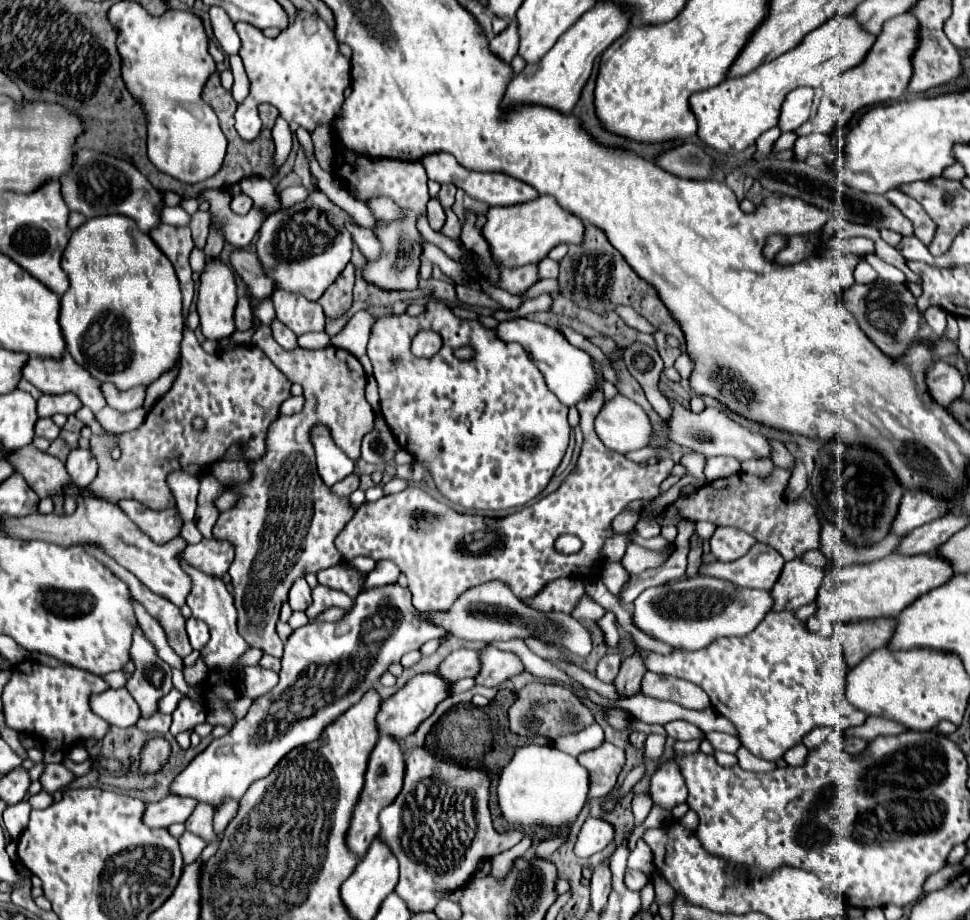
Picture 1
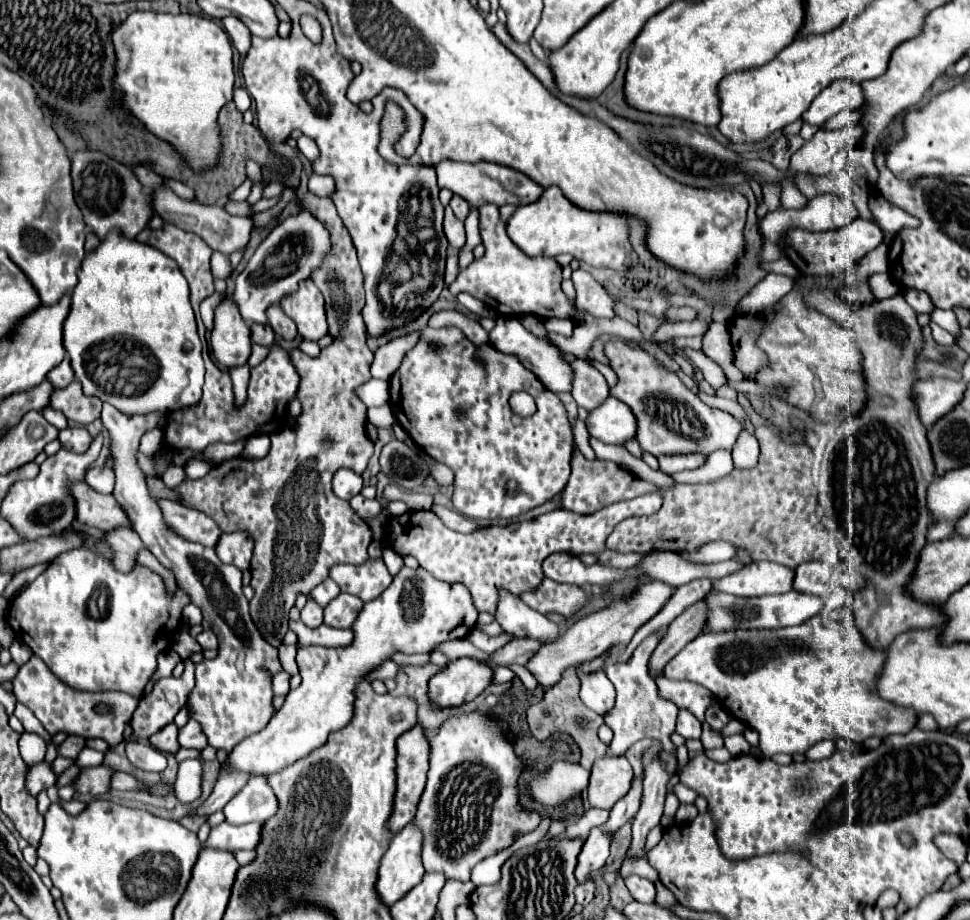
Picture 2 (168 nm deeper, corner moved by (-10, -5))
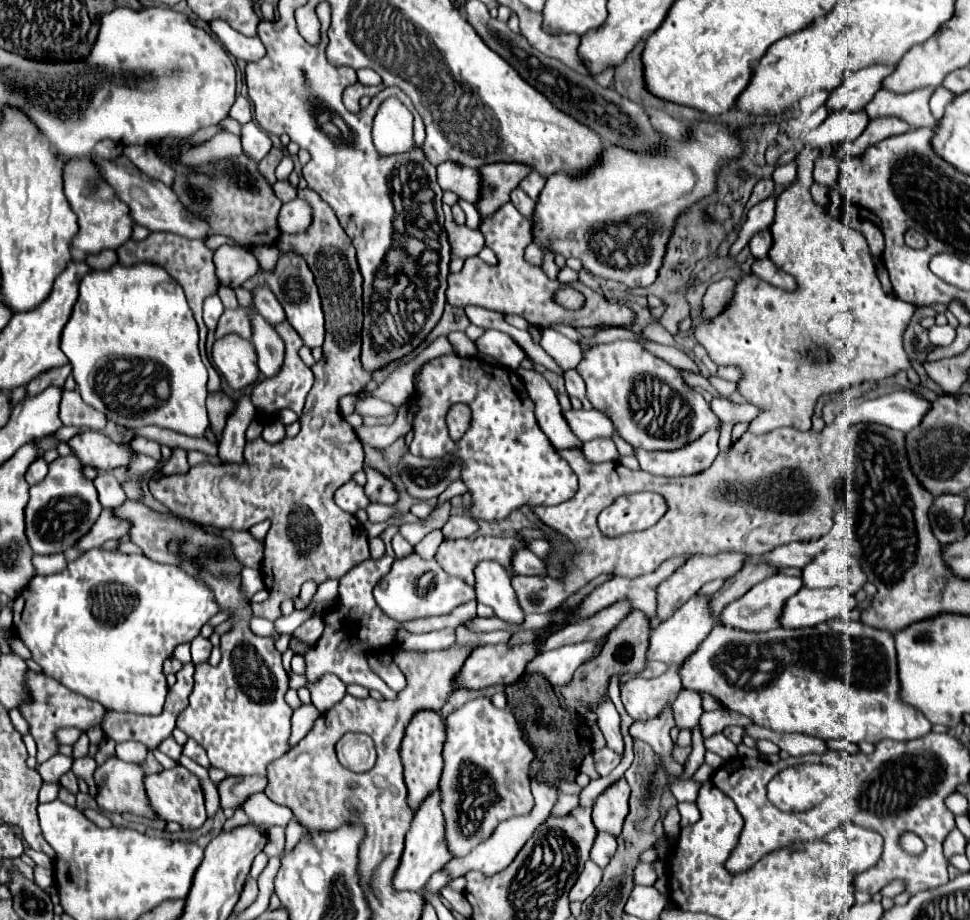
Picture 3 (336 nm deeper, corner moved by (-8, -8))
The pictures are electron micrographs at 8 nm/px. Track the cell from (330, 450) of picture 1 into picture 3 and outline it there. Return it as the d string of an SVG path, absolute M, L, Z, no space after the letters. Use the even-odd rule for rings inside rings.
M350 480L350 482L346 482L342 488L338 488L334 500L336 500L336 504L338 504L342 510L346 510L346 512L350 512L350 514L354 514L354 512L358 512L360 508L366 508L366 506L370 504L370 500L368 500L366 494L364 494L364 488L358 486L354 480Z

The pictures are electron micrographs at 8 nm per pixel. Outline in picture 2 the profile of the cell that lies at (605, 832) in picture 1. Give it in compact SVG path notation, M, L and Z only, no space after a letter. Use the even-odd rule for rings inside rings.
M594 827L582 847L582 853L578 855L578 867L576 867L578 883L584 883L586 875L594 869L600 869L608 857L610 857L610 837L604 835L600 827Z

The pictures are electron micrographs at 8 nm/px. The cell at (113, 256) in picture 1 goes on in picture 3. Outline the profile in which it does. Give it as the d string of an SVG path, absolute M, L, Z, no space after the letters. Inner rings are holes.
M114 264L108 272L94 270L86 274L80 282L80 298L62 332L62 352L72 364L72 376L82 400L104 412L110 422L126 428L154 424L192 438L206 438L206 428L210 428L206 412L208 374L198 352L198 326L182 288L162 268L154 264L136 264L130 268ZM116 360L128 360L130 366L136 362L148 366L126 368L116 374Z

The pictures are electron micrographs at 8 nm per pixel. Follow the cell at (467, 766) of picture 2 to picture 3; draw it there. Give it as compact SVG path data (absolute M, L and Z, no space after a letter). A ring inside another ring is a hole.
M488 696L466 702L446 718L446 726L448 738L440 780L442 812L446 816L448 848L454 858L462 858L484 842L502 820L528 814L534 806L528 778L534 750L524 740L514 714L498 710Z

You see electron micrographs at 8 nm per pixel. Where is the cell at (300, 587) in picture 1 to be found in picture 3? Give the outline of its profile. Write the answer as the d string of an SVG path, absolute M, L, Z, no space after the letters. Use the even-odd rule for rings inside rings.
M308 618L308 620L294 632L294 638L298 638L300 642L306 642L306 644L312 644L312 642L316 642L316 640L322 636L322 630L324 630L322 618Z

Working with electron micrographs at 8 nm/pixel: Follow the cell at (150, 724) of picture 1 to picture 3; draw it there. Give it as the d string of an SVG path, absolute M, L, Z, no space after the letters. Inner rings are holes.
M166 738L160 746L160 752L164 752L168 758L172 758L172 760L180 760L180 754L182 754L182 748L176 744L176 740L174 738Z

